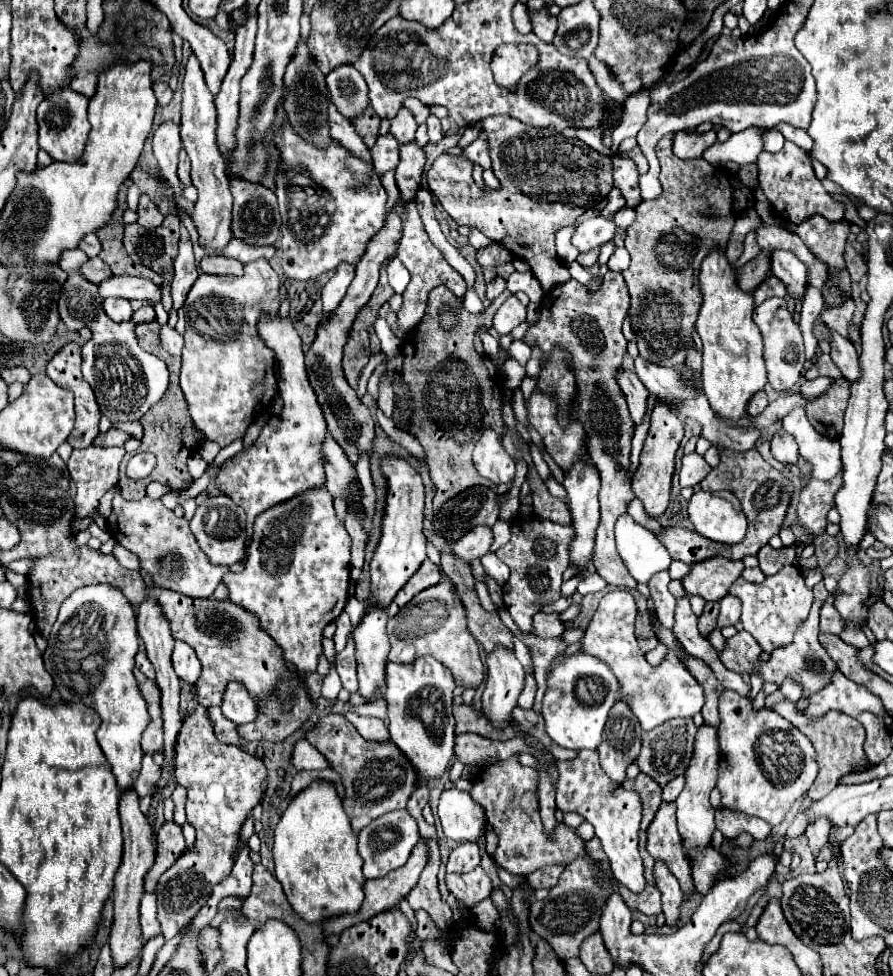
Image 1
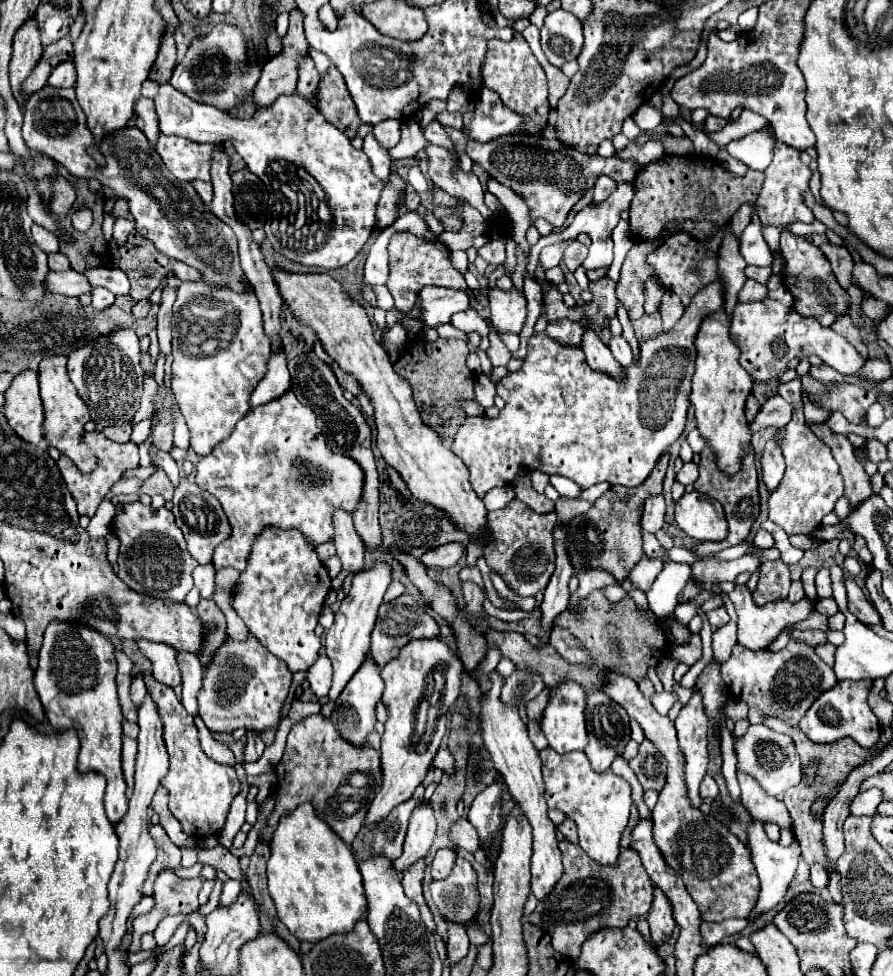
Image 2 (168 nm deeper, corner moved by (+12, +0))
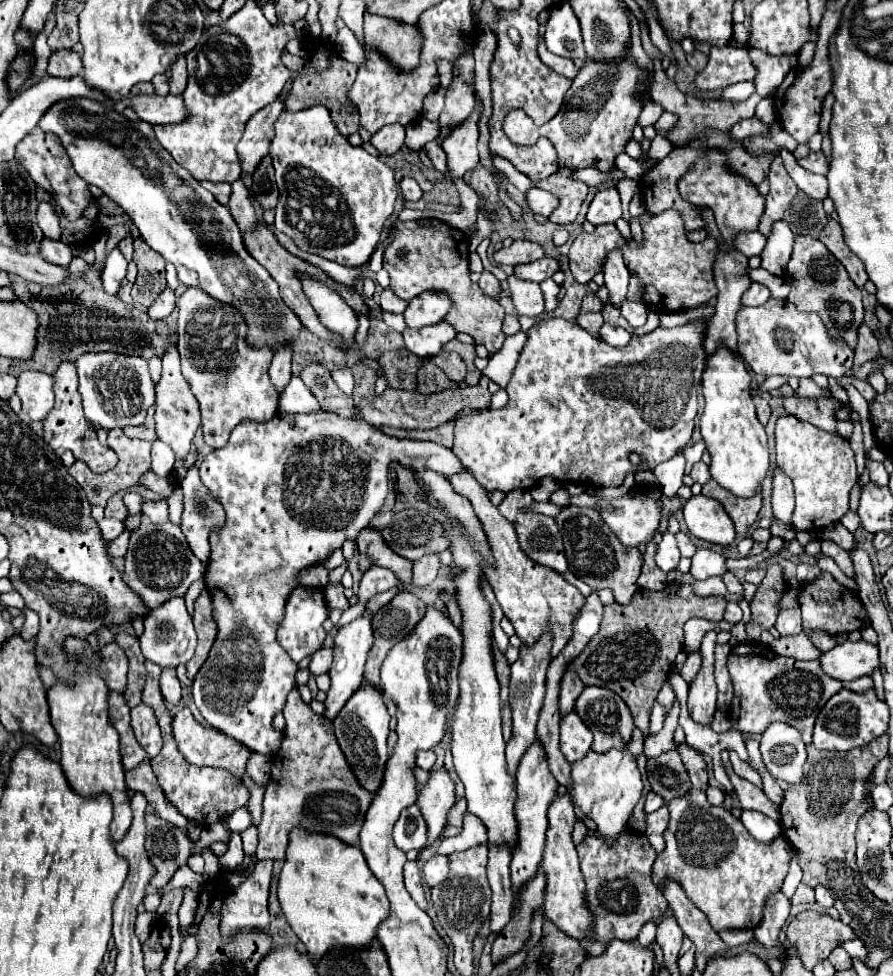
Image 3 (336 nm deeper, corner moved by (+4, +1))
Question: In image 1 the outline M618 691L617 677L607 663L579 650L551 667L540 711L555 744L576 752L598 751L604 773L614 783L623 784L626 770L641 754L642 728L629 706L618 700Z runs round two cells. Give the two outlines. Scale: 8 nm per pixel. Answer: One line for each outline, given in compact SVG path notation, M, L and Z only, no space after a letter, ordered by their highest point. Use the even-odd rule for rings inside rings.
M579 650L553 665L546 677L541 715L547 735L555 744L576 752L597 750L609 712L618 701L619 685L611 668L594 655Z
M616 701L609 712L603 739L596 751L604 773L614 783L623 784L626 770L641 754L642 728L635 714L622 701Z

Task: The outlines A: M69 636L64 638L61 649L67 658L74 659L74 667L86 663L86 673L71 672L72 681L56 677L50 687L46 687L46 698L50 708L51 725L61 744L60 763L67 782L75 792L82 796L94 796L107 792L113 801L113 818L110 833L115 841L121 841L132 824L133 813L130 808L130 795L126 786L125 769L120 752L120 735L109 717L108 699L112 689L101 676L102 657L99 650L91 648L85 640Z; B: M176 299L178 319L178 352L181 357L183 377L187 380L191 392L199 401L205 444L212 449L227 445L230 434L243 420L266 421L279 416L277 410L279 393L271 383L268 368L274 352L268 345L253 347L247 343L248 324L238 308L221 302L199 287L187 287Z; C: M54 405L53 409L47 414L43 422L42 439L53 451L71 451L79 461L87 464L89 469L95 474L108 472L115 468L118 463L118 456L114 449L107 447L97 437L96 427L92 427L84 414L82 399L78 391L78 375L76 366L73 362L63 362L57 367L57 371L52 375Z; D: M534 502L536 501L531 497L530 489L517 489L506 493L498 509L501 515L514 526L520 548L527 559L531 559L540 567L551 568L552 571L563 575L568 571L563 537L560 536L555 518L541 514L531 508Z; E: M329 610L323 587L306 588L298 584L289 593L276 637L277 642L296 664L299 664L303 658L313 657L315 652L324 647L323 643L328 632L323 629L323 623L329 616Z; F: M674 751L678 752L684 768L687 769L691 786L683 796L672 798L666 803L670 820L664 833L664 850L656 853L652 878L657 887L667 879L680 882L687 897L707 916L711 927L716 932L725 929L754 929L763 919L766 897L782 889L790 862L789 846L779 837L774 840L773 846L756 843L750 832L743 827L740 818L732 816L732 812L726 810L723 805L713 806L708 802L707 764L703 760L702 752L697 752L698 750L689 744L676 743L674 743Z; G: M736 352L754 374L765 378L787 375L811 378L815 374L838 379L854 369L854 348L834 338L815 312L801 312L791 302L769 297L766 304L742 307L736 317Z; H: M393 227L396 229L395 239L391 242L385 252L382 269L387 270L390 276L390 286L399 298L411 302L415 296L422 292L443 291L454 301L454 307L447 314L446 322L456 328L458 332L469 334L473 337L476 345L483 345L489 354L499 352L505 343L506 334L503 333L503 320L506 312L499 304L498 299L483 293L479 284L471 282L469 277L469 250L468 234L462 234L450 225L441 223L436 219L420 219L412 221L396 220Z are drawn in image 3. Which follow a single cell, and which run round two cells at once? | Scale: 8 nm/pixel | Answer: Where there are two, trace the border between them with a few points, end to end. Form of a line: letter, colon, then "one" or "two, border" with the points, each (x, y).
A: one
B: one
C: one
D: one
E: one
F: one
G: one
H: one

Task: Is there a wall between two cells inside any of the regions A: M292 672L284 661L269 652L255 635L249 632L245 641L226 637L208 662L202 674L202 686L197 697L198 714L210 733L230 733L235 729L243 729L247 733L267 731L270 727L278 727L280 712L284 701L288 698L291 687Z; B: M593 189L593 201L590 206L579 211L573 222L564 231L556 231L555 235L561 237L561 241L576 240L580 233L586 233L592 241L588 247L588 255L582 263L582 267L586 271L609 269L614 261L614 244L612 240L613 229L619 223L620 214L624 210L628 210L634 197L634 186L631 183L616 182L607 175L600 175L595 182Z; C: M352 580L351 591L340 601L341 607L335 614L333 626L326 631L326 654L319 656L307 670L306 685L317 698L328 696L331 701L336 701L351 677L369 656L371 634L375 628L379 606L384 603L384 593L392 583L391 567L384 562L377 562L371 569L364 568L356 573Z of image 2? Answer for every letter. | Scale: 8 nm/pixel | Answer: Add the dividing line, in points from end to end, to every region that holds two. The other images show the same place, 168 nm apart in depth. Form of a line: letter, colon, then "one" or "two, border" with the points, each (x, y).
A: one
B: two, border (616, 182), (613, 191), (604, 200), (590, 206)
C: two, border (326, 654), (331, 664), (331, 683), (328, 695)

